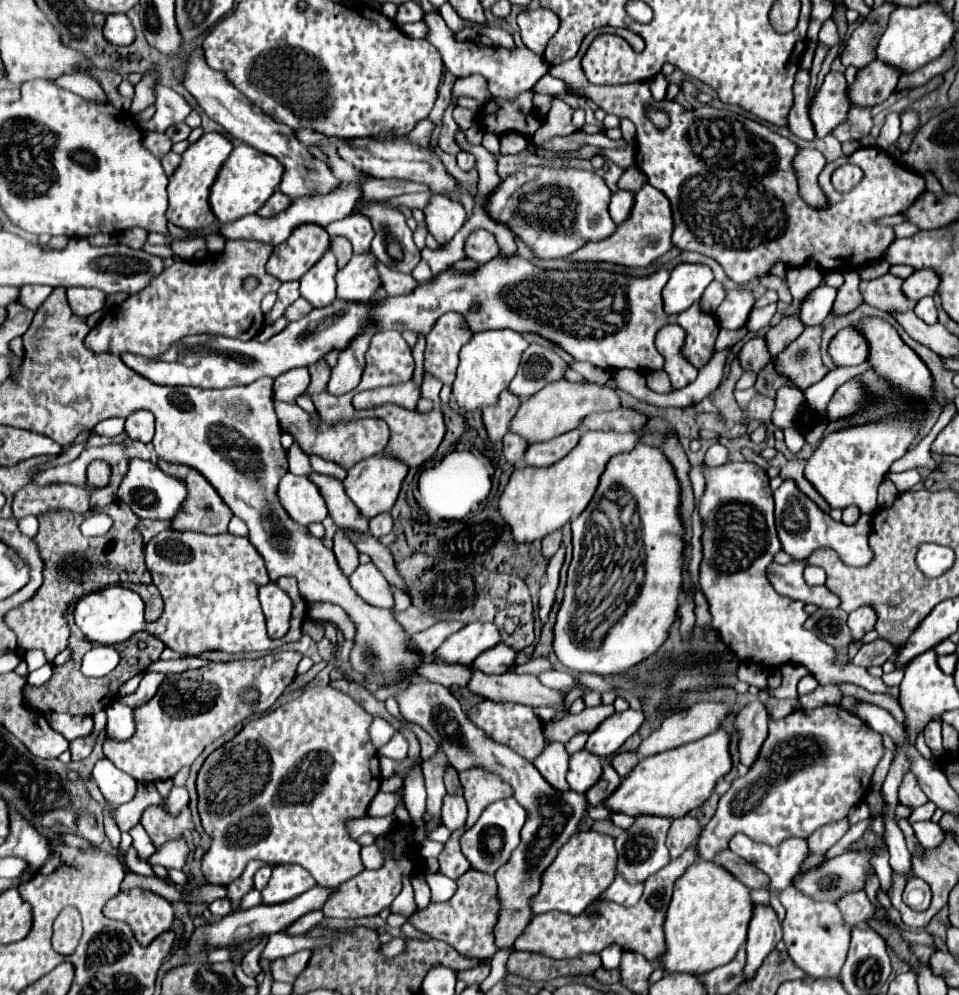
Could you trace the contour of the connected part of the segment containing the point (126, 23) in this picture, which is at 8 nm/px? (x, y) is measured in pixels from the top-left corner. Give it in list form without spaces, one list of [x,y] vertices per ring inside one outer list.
[[[119,13],[107,15],[103,35],[113,45],[129,45],[135,39],[135,31],[133,31],[133,25],[131,25],[129,17],[119,15]]]

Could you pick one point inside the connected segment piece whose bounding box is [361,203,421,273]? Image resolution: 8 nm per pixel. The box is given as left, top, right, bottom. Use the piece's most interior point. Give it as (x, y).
(393, 245)

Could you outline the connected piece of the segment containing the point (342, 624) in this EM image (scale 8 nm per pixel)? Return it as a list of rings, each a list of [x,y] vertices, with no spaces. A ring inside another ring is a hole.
[[[309,603],[307,615],[313,619],[323,619],[323,621],[337,625],[346,640],[353,640],[353,635],[355,635],[353,622],[347,617],[347,613],[343,609],[339,609],[337,605],[333,605],[333,603]]]

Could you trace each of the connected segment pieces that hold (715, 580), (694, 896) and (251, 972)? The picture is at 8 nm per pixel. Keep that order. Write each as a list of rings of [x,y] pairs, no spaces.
[[[701,463],[703,475],[705,475],[705,491],[699,501],[699,517],[703,523],[703,565],[699,569],[699,585],[703,595],[709,601],[709,611],[713,615],[713,629],[719,633],[721,643],[729,649],[729,653],[741,661],[741,663],[757,663],[765,669],[777,669],[785,663],[797,663],[803,665],[815,675],[819,685],[829,683],[855,683],[865,687],[871,693],[889,693],[899,699],[899,687],[887,687],[881,679],[875,679],[867,673],[867,669],[857,665],[835,665],[835,649],[829,647],[825,641],[821,641],[817,635],[803,629],[805,619],[809,617],[805,613],[805,603],[793,601],[785,595],[779,595],[771,581],[767,581],[767,567],[773,563],[773,557],[783,549],[779,545],[775,519],[773,519],[773,493],[769,487],[769,477],[763,467],[755,463],[725,463],[719,467],[707,467]]]
[[[697,861],[679,881],[675,881],[673,897],[663,923],[665,951],[659,955],[659,965],[667,973],[703,975],[725,965],[745,943],[747,925],[753,913],[749,889],[731,873],[711,861]]]
[[[261,937],[261,941],[251,949],[251,951],[247,951],[247,955],[245,955],[245,961],[243,961],[243,969],[245,969],[245,973],[249,975],[249,977],[257,977],[259,973],[261,973],[261,965],[259,965],[259,955],[261,955],[261,951],[263,951],[263,947],[265,947],[265,943],[267,943],[267,937]]]

